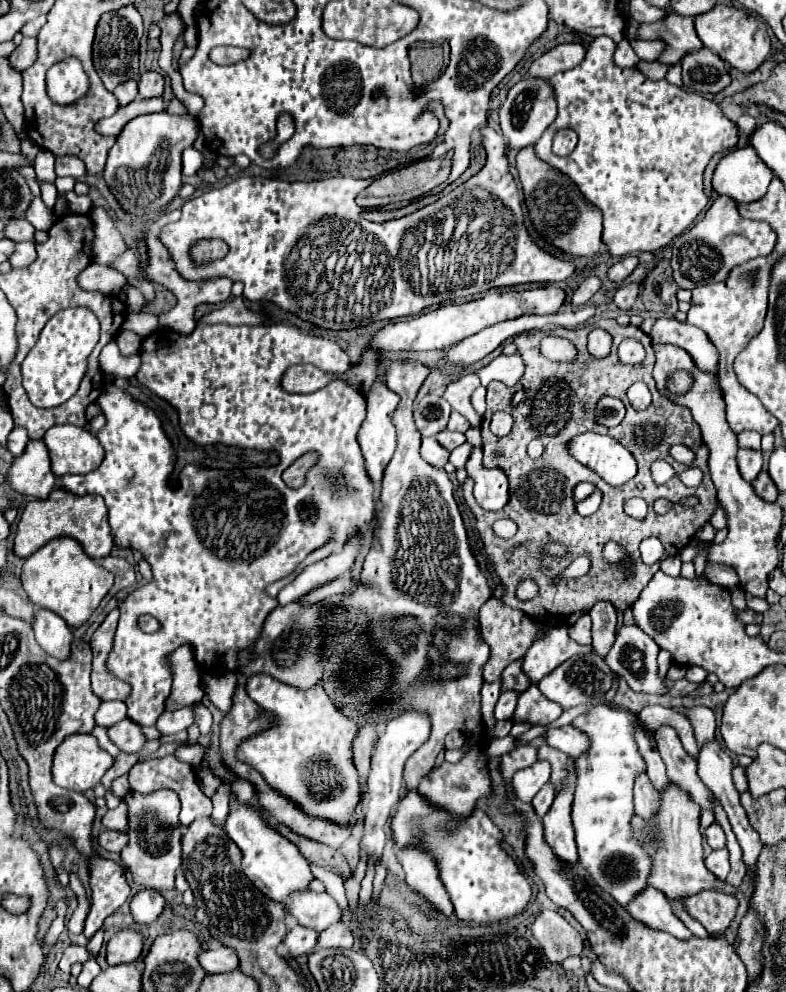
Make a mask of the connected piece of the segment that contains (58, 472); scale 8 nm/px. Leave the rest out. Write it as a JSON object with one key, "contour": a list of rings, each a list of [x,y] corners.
{"contour":[[[71,424],[53,426],[43,440],[49,448],[55,476],[87,474],[103,460],[103,446],[87,428],[75,428]]]}

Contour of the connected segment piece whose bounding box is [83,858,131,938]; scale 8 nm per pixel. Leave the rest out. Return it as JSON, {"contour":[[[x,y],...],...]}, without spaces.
{"contour":[[[93,858],[89,870],[91,870],[93,904],[85,920],[83,934],[87,938],[91,938],[103,926],[103,920],[129,898],[131,890],[125,880],[125,868],[113,860]]]}

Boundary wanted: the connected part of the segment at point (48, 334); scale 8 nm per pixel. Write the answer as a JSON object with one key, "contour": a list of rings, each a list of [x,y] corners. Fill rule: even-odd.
{"contour":[[[75,306],[75,308],[65,308],[57,312],[43,328],[39,342],[29,352],[21,368],[23,386],[29,394],[29,400],[39,408],[51,408],[71,398],[79,388],[79,380],[87,372],[87,362],[83,362],[83,358],[91,354],[97,342],[99,342],[99,320],[97,316],[93,316],[89,308]],[[83,326],[85,326],[85,332],[83,332]]]}

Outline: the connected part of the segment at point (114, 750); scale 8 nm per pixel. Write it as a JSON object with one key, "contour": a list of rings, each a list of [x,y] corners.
{"contour":[[[95,725],[92,730],[92,734],[97,738],[101,748],[105,748],[107,752],[111,752],[115,758],[119,756],[119,752],[121,752],[121,750],[119,750],[119,748],[117,748],[117,746],[115,746],[111,740],[109,740],[106,728]]]}

